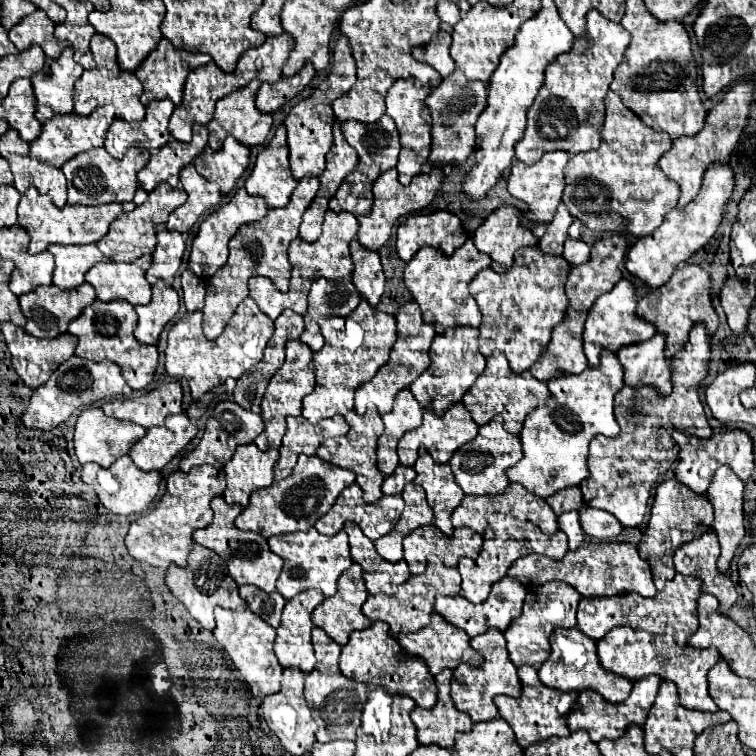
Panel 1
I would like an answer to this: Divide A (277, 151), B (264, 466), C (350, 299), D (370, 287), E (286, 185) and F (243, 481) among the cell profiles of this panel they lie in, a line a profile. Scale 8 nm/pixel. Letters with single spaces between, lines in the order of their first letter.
A E
B F
C
D

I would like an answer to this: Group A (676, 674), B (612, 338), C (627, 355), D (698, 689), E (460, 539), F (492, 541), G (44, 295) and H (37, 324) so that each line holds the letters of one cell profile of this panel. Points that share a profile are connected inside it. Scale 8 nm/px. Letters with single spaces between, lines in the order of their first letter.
A D
B
C
E
F
G H

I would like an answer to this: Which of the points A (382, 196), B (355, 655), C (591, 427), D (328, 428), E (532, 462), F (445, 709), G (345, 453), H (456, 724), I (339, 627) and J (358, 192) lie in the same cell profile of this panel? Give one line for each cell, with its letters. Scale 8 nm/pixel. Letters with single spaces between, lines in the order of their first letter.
A
B
C E
D
F H
G
I
J

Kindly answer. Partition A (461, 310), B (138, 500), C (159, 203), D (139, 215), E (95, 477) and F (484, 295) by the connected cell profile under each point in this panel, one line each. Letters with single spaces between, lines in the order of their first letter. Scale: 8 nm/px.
A
B E
C D
F

